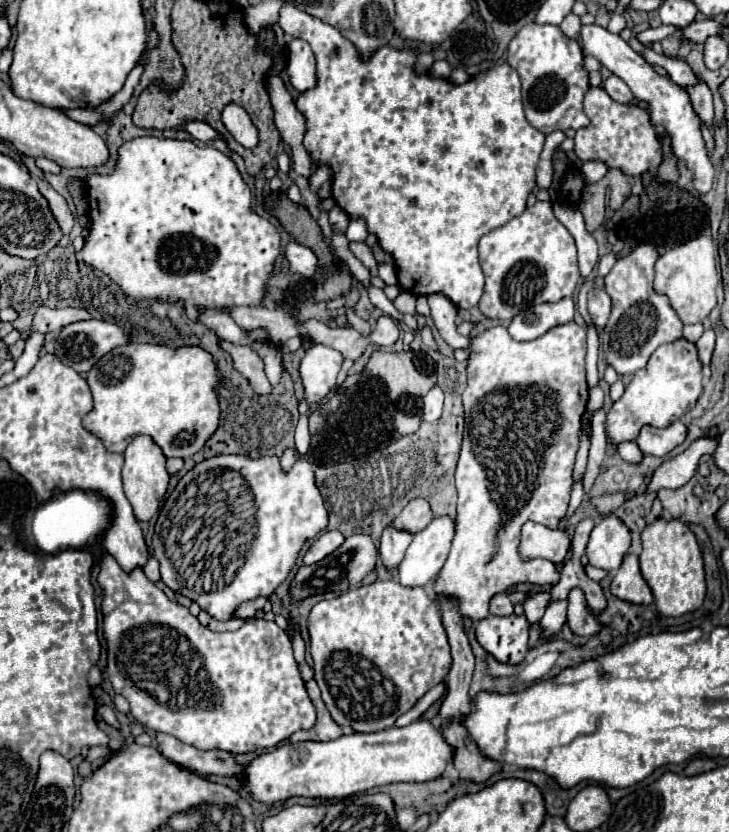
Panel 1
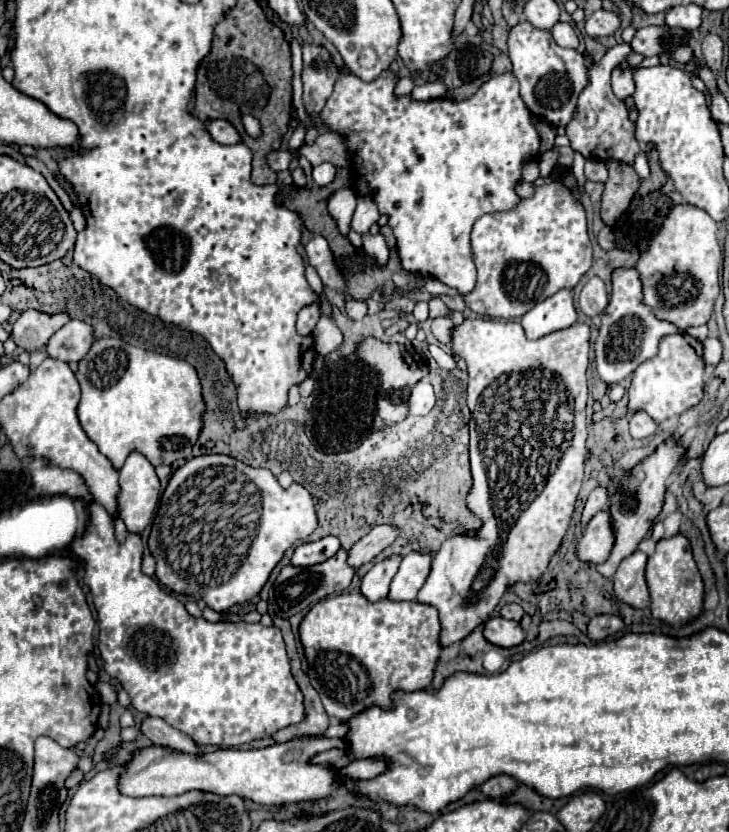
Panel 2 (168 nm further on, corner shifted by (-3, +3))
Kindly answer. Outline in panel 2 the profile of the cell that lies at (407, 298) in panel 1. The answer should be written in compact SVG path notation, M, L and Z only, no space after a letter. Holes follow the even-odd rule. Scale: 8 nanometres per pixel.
M350 188L336 190L334 196L328 200L328 212L336 220L342 236L348 236L348 232L350 232L350 220L356 210L356 202L358 202L358 198Z

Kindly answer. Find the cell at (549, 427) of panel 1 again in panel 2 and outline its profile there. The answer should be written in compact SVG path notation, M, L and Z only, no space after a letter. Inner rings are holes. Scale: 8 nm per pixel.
M486 318L464 320L454 328L452 352L468 364L472 488L466 496L466 506L482 524L476 530L450 536L450 540L442 544L432 560L432 572L416 598L418 602L438 608L442 646L466 638L478 624L488 620L512 584L536 582L560 548L584 478L590 328L586 324L572 324L570 328L552 332L538 340L528 340L518 322Z

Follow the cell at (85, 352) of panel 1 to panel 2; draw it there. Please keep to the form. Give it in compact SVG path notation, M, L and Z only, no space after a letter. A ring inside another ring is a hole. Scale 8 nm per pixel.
M70 320L48 340L46 352L56 360L78 364L78 360L86 356L94 340L98 338L94 334L94 328L90 328L90 324L86 324L84 320Z

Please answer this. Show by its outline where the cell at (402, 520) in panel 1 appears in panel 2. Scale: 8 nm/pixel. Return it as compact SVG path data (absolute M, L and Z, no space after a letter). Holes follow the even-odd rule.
M380 524L374 526L360 542L356 542L348 552L348 562L354 568L360 568L362 564L376 558L384 548L392 546L398 538L398 526L394 524Z

